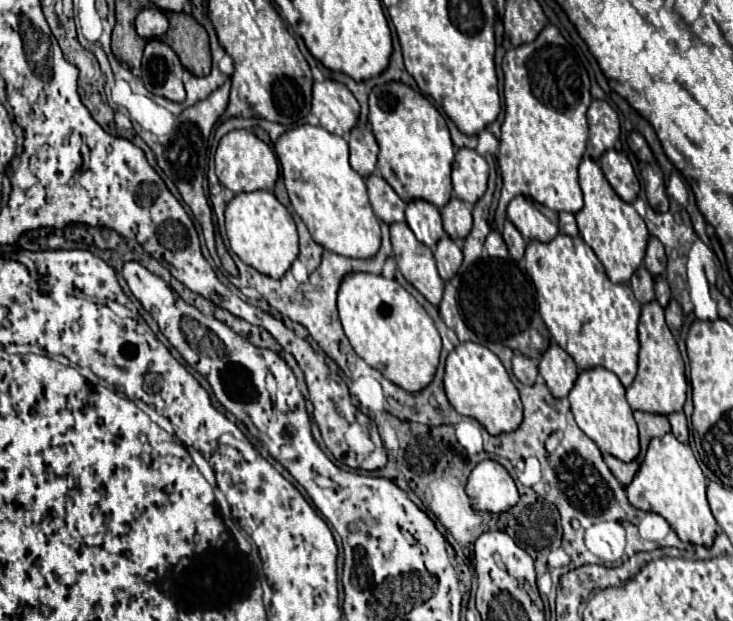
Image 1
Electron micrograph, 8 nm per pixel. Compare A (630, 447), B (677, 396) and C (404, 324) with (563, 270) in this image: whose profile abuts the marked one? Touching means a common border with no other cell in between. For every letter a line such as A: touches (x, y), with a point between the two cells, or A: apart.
A: touches (607, 370)
B: touches (639, 347)
C: apart

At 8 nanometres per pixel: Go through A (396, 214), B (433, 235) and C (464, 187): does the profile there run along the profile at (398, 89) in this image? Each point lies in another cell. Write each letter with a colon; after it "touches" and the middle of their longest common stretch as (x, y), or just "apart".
A: touches (391, 187)
B: touches (427, 202)
C: touches (451, 171)

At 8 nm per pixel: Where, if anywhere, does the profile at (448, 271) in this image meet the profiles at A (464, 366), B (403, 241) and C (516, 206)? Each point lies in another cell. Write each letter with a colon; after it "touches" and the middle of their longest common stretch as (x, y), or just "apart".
A: apart
B: touches (437, 267)
C: apart

